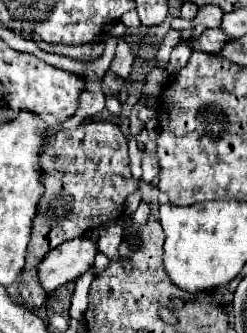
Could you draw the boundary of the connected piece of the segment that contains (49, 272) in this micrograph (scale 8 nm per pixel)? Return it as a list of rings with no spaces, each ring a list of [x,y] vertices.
[[[74,238],[50,250],[38,266],[38,280],[46,292],[54,292],[70,280],[76,280],[92,264],[98,248],[88,238]]]

